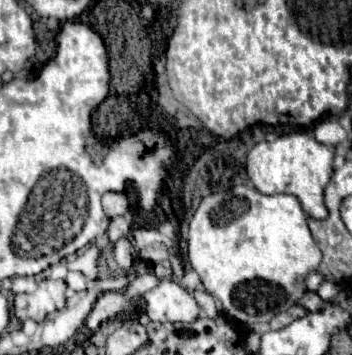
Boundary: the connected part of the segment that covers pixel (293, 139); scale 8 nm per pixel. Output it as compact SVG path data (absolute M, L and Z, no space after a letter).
M313 126L307 128L307 131L293 132L292 134L268 133L265 140L255 144L251 148L251 152L247 154L247 176L251 178L253 186L261 192L261 194L291 194L297 196L303 210L313 216L313 218L327 218L327 208L323 202L323 190L333 174L333 156L335 156L335 148L317 142L313 138Z

